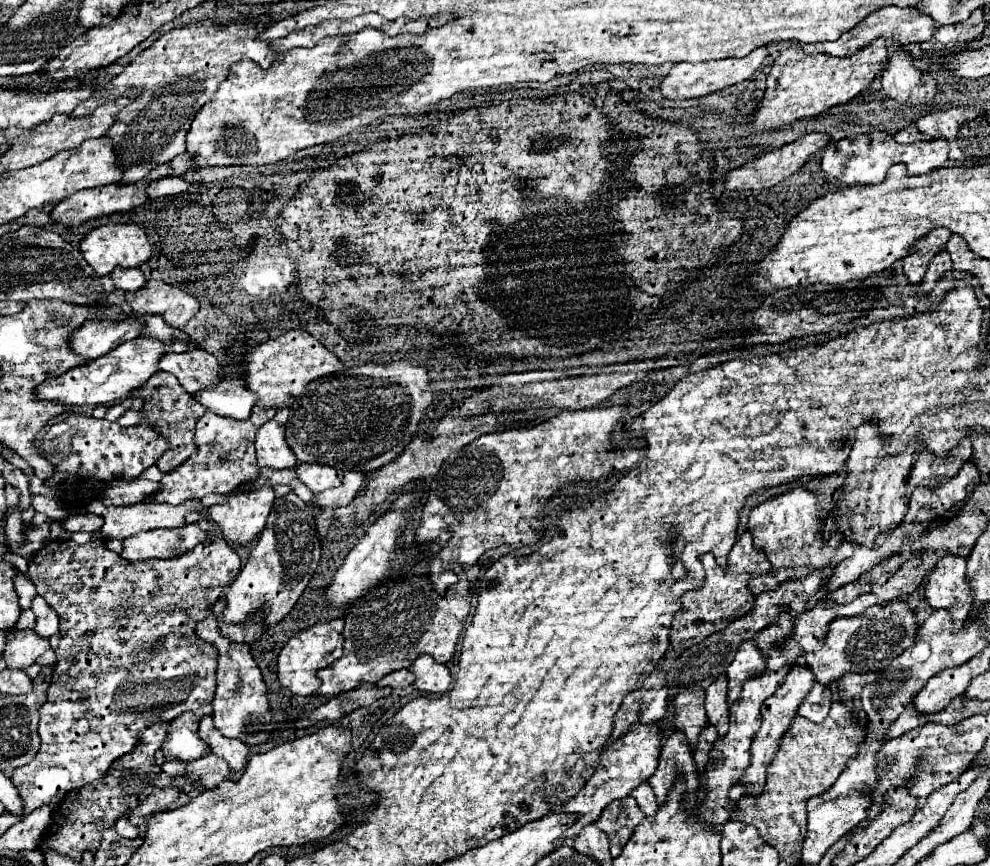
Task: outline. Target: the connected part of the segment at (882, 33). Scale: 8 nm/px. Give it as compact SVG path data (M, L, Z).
M883 7L875 13L871 13L865 21L861 21L853 31L845 33L841 39L837 41L831 41L831 43L819 43L819 45L801 45L807 53L829 53L829 55L837 55L837 57L845 57L845 55L851 55L853 51L865 47L865 45L871 45L877 37L883 37L883 39L891 39L891 41L899 41L901 45L909 45L909 43L923 43L923 41L929 41L929 37L933 37L935 33L935 21L917 11L915 7Z

